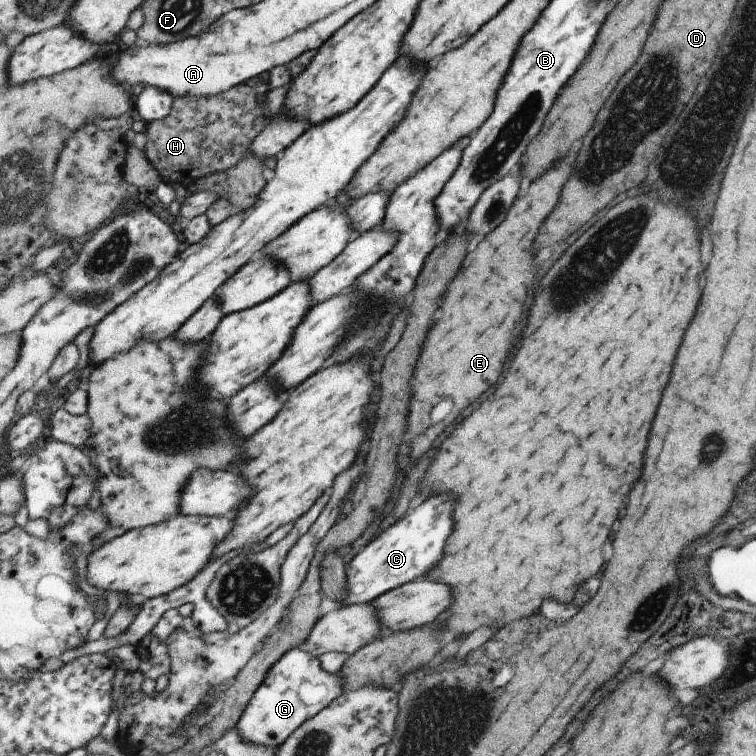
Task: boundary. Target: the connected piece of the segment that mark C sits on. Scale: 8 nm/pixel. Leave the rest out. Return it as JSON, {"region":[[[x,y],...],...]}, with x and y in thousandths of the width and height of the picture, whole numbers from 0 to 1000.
{"region":[[[573,656],[544,683],[515,698],[504,714],[493,714],[471,733],[459,754],[458,790],[451,803],[489,798],[505,786],[562,762],[589,733],[589,720],[599,704],[599,656]]]}

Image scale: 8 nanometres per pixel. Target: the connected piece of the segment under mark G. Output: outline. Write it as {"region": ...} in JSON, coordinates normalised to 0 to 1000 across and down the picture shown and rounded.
{"region":[[[401,857],[385,858],[356,885],[315,955],[315,972],[321,981],[365,991],[402,955],[419,947],[454,915],[455,899],[447,889],[430,889],[422,872]]]}

